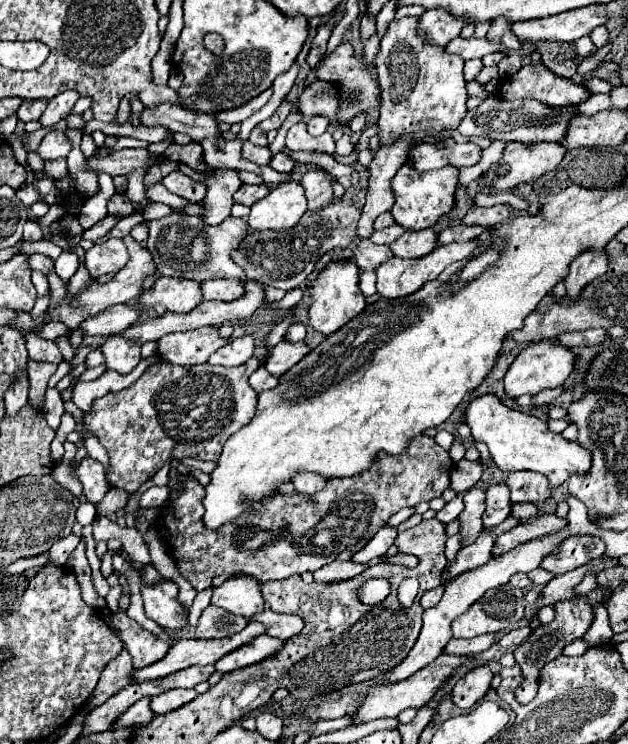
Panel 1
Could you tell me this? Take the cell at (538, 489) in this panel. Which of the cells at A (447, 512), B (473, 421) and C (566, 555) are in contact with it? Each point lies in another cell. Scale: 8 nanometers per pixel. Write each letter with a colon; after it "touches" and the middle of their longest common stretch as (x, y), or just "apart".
A: apart
B: touches (534, 472)
C: apart

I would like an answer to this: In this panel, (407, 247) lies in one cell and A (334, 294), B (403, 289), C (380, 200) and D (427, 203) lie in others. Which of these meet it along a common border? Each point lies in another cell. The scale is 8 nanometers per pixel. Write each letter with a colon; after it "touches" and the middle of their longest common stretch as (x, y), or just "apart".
A: apart
B: touches (416, 258)
C: apart
D: touches (417, 230)

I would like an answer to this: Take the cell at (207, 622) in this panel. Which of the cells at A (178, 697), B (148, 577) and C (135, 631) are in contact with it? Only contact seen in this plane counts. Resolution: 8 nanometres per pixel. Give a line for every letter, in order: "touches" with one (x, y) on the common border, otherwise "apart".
A: apart
B: apart
C: apart

